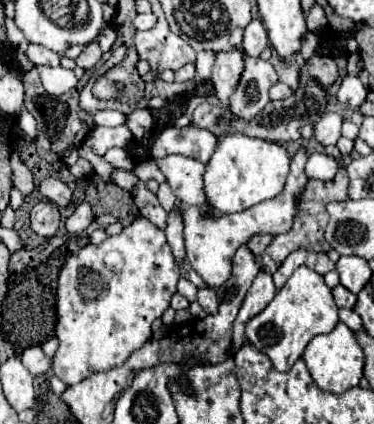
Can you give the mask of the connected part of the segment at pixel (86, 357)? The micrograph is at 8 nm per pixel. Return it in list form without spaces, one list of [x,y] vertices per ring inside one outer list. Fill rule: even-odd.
[[[145,217],[133,221],[119,235],[107,237],[101,245],[89,243],[81,247],[67,259],[67,263],[59,271],[55,301],[55,335],[59,339],[59,349],[51,363],[53,373],[67,385],[75,385],[93,375],[93,371],[109,371],[111,367],[119,367],[119,363],[125,363],[133,351],[137,351],[145,341],[151,339],[151,325],[167,311],[171,297],[177,291],[177,281],[179,265],[171,255],[165,231],[155,227]]]

